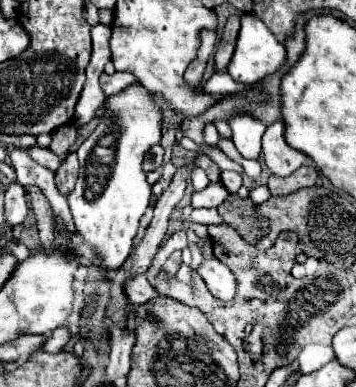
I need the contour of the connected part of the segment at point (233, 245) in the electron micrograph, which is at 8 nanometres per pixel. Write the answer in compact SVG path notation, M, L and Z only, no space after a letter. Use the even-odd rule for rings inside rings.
M221 223L221 225L207 225L211 243L213 243L213 253L215 257L225 263L237 277L237 295L239 299L271 299L275 297L283 287L285 287L285 279L291 273L293 265L295 265L295 257L297 257L297 239L293 235L281 235L275 245L267 251L259 251L257 247L249 245L235 229L231 229L229 225Z

